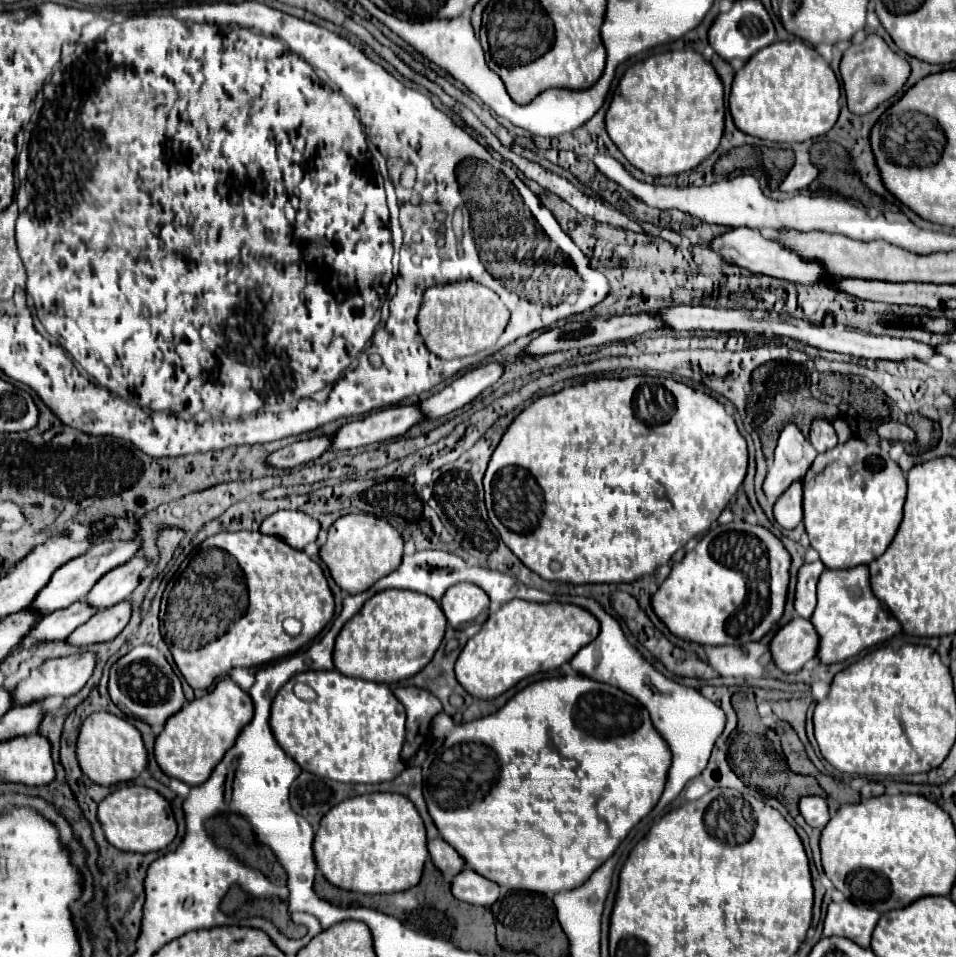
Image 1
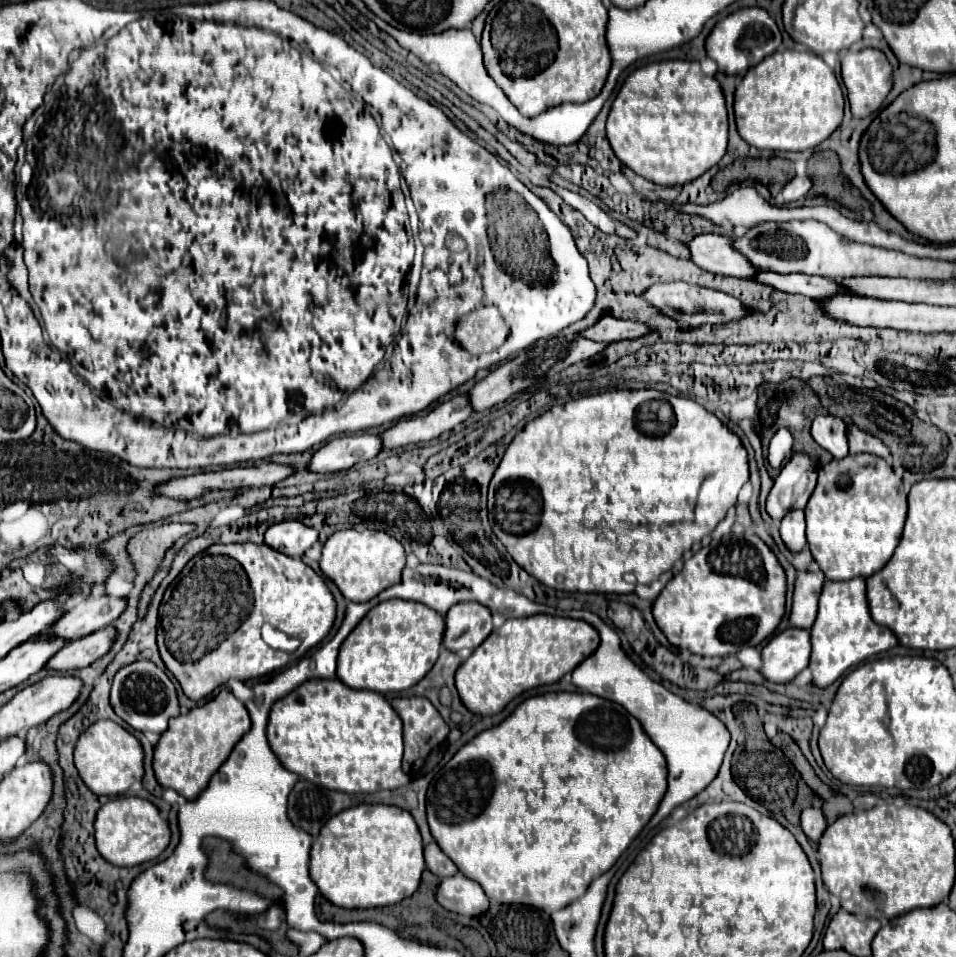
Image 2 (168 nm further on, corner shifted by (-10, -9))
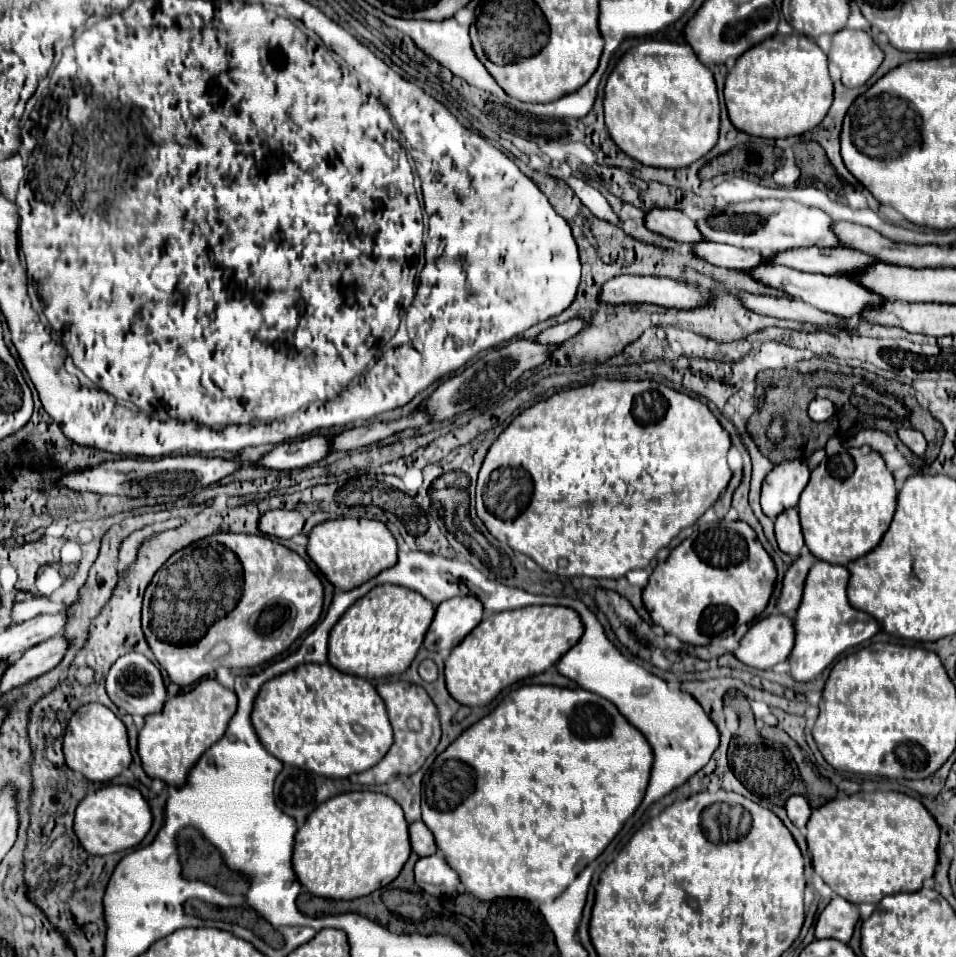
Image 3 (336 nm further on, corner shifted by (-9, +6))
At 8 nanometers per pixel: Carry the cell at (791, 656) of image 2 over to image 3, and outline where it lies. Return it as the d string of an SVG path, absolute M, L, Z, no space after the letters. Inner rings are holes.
M771 614L751 624L735 656L753 668L769 670L789 658L795 644L795 622L785 614Z

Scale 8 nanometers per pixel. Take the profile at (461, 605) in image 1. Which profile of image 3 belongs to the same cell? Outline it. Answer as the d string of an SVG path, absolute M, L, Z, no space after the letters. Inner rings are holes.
M473 596L449 598L437 606L423 646L431 652L455 648L483 618L483 604Z

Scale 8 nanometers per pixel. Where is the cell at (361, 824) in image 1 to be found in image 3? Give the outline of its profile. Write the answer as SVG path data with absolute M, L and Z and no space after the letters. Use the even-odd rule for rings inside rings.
M347 792L329 798L321 808L313 810L313 816L297 830L295 850L293 850L293 868L303 886L323 898L335 900L353 900L375 892L377 888L393 882L405 862L411 856L411 840L409 840L409 822L401 806L385 794L375 792Z

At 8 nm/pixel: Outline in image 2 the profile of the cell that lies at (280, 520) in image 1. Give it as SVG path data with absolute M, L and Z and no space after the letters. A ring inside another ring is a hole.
M280 521L266 529L266 545L294 559L300 559L304 551L312 547L312 543L316 541L318 541L318 531L306 527L300 521Z

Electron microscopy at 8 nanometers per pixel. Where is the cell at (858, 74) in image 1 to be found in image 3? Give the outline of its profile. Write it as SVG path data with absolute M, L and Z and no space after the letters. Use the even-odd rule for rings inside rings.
M841 30L833 34L829 60L841 70L847 88L861 88L885 60L883 50L863 30Z

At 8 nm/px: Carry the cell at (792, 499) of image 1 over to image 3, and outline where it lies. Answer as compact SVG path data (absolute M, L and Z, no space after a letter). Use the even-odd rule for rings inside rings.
M789 508L777 516L775 536L777 536L779 548L785 554L789 554L793 558L799 554L799 550L803 546L803 532L801 532L801 524L799 524L799 512L795 508Z

